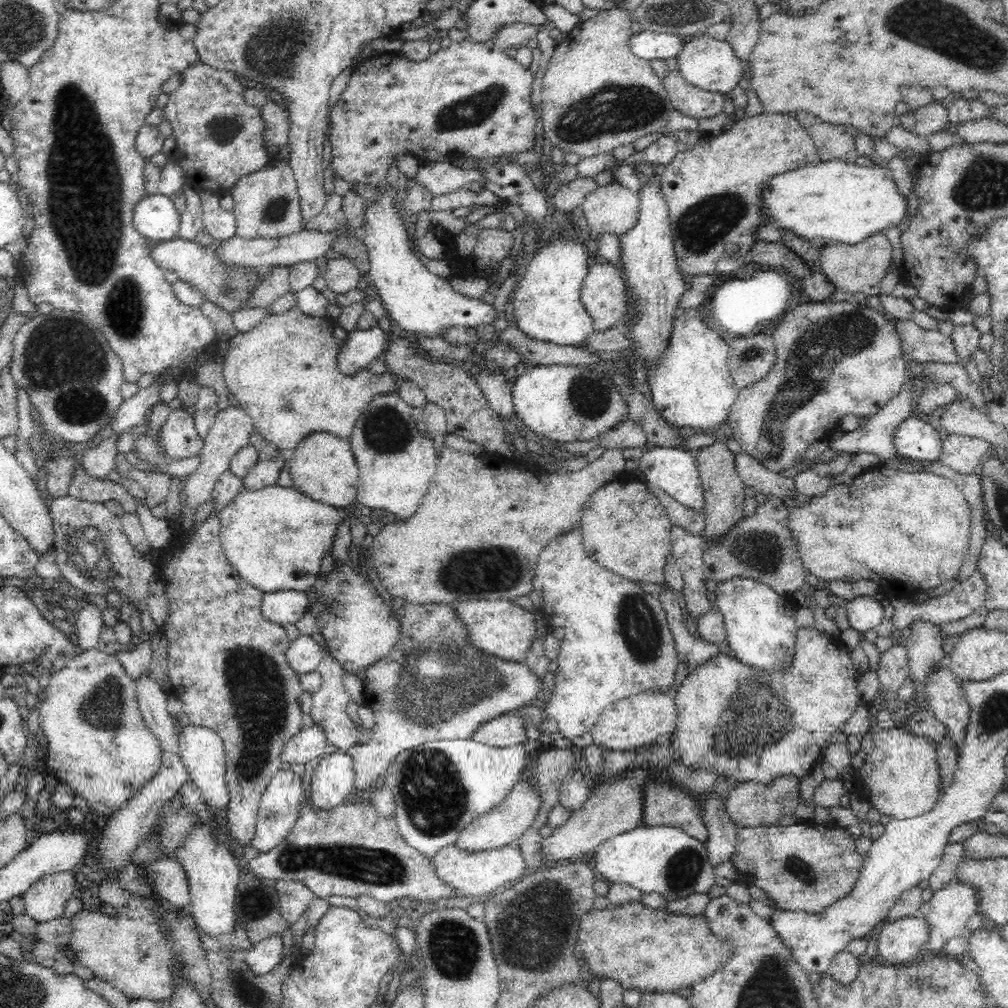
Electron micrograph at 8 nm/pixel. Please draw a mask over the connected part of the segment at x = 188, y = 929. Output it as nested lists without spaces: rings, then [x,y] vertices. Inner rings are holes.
[[[132,895],[130,902],[118,910],[117,917],[82,909],[69,920],[73,927],[69,947],[95,976],[132,999],[168,1000],[176,984],[172,977],[174,962],[183,962],[181,974],[206,1002],[211,996],[212,977],[206,965],[204,950],[200,947],[197,924],[192,917],[178,917],[164,912],[162,904],[153,895],[149,899]],[[156,912],[161,912],[165,926],[169,928],[167,935],[158,929],[158,915],[154,915]]]

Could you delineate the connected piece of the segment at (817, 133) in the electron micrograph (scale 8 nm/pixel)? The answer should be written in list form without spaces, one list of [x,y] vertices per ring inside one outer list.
[[[797,112],[795,117],[807,129],[817,148],[819,162],[842,159],[846,163],[857,160],[855,139],[845,131],[845,125],[825,123],[808,112]]]

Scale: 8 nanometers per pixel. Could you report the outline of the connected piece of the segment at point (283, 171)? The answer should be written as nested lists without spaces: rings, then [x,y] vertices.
[[[287,159],[272,160],[264,168],[241,176],[227,191],[234,201],[232,211],[236,222],[235,236],[242,239],[280,240],[296,236],[304,230],[304,216],[301,212],[301,198],[297,189],[295,174]]]

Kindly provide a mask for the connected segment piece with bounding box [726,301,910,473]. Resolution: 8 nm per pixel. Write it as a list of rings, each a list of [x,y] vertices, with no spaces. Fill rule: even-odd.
[[[838,302],[838,304],[804,304],[794,308],[792,312],[788,312],[780,326],[774,332],[775,347],[777,350],[777,364],[772,368],[771,372],[762,380],[751,384],[738,390],[738,394],[734,404],[731,406],[726,422],[731,426],[736,442],[740,444],[742,452],[753,456],[756,460],[760,461],[766,468],[772,472],[778,473],[786,468],[792,468],[797,461],[801,461],[804,452],[814,440],[827,439],[832,430],[838,428],[839,420],[846,414],[853,414],[858,418],[860,416],[867,416],[876,414],[884,405],[896,396],[902,387],[910,379],[908,365],[906,364],[906,357],[900,350],[900,339],[896,335],[896,329],[884,317],[884,314],[871,311],[869,308],[860,307],[853,302]]]

